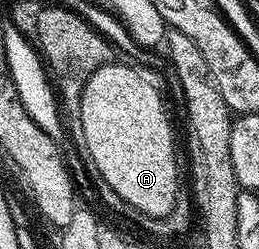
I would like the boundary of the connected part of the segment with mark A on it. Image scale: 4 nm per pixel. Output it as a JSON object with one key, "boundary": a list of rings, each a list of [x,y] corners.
{"boundary":[[[115,61],[106,63],[84,85],[82,104],[80,105],[80,121],[84,129],[85,154],[90,154],[90,163],[120,193],[127,208],[138,210],[139,216],[151,215],[160,218],[173,208],[176,201],[177,189],[180,184],[180,174],[177,171],[174,148],[174,131],[170,128],[170,119],[166,116],[166,107],[158,96],[158,91],[145,79],[141,70],[127,65],[125,62]]]}

